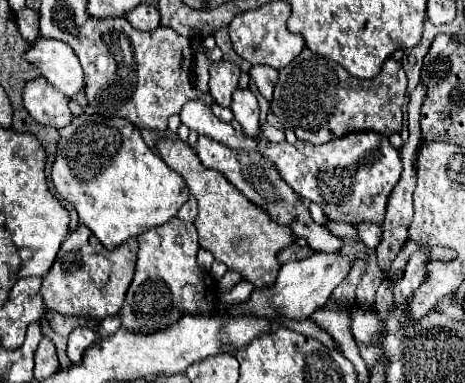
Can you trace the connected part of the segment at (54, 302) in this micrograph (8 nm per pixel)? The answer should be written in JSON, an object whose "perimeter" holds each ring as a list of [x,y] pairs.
{"perimeter":[[[79,225],[73,233],[67,235],[51,271],[43,277],[41,295],[45,307],[61,315],[77,315],[91,319],[105,319],[107,315],[117,315],[131,285],[135,263],[137,239],[129,239],[121,247],[107,251],[85,225]]]}

